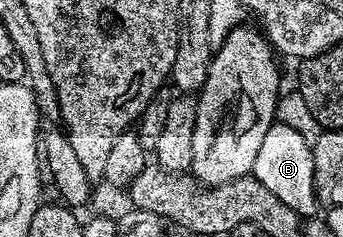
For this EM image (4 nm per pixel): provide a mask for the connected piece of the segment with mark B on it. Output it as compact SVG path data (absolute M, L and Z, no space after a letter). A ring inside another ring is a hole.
M271 124L265 140L261 142L261 151L257 151L253 176L303 219L313 216L321 208L315 191L312 142L293 131L293 127Z

